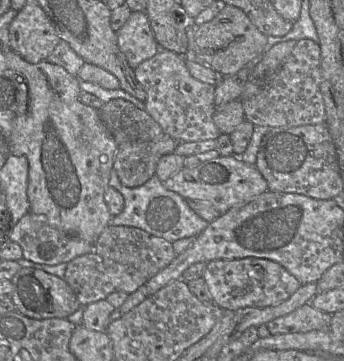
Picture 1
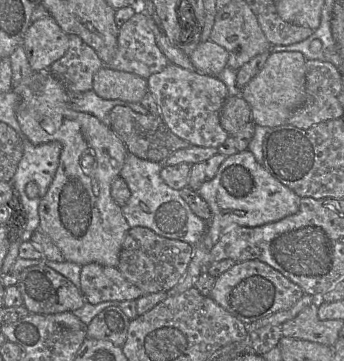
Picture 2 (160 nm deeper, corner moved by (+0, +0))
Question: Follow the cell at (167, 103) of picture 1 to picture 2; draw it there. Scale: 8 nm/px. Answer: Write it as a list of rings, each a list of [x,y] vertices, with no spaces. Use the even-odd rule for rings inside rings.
[[[169,63],[161,72],[152,74],[147,82],[148,89],[160,110],[160,117],[179,138],[196,147],[218,148],[230,136],[220,124],[220,112],[229,94],[226,84],[218,77],[204,75]]]

